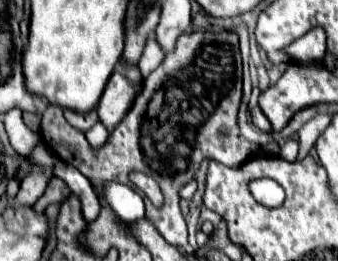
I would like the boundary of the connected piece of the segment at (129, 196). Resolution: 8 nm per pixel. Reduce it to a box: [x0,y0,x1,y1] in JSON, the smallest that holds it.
[105,185,145,223]

